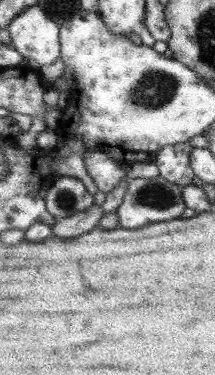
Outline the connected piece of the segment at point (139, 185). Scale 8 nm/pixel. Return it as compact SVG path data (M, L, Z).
M157 175L151 179L134 178L128 179L128 188L124 195L124 200L116 209L119 225L123 229L137 229L143 227L145 221L149 223L159 223L159 221L171 221L181 217L185 211L186 202L182 196L182 186L175 182L167 181L166 178Z

